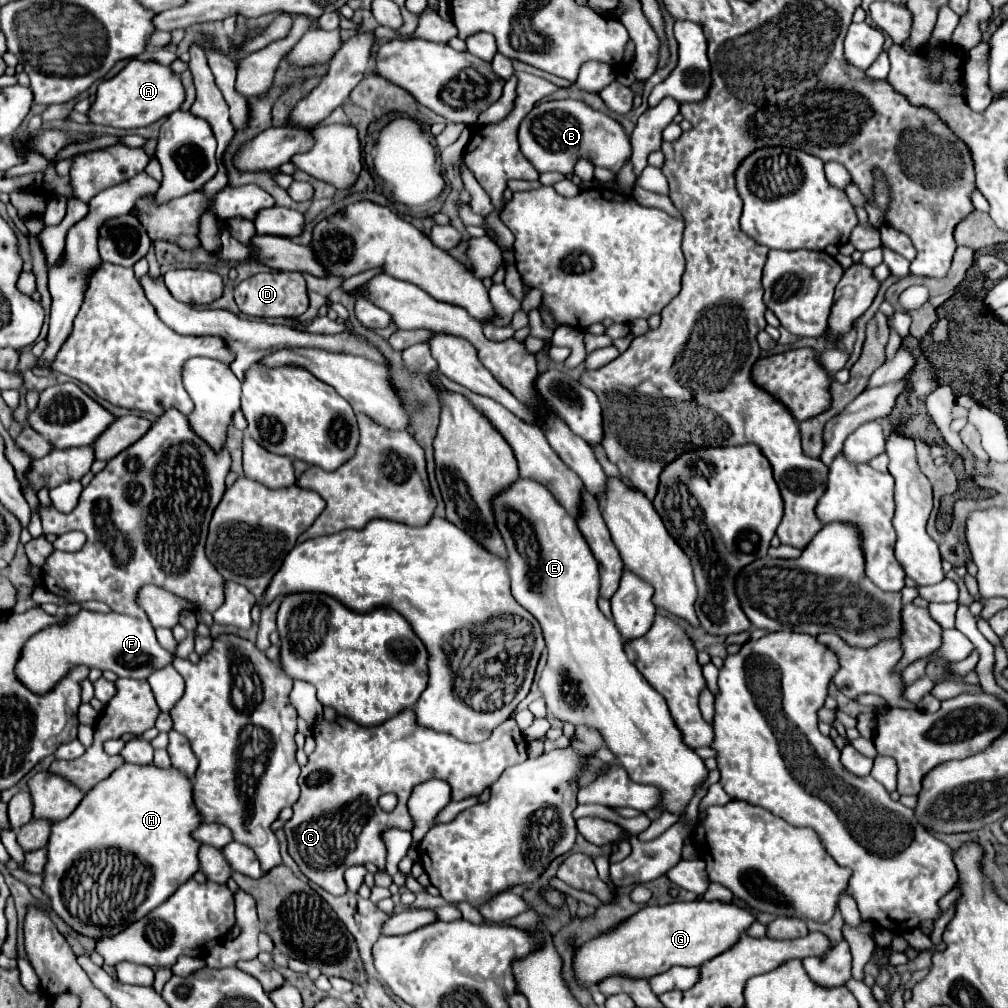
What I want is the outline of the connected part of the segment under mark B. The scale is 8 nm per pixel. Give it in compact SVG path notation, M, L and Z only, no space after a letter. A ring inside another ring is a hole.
M570 98L534 106L520 124L518 140L522 154L538 172L562 172L564 176L574 170L578 158L588 158L594 166L604 166L616 172L632 154L630 138L614 118Z

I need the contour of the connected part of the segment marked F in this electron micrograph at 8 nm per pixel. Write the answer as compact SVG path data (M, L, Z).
M80 610L80 614L68 616L62 624L56 622L30 636L14 666L14 674L26 688L30 688L30 692L48 694L76 666L112 670L120 678L142 680L148 678L150 672L170 664L172 658L174 656L158 644L148 620L136 620L116 612L102 614Z

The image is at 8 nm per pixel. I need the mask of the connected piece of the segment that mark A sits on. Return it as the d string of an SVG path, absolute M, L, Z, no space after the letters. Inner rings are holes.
M132 58L114 78L100 82L96 102L90 108L90 122L114 126L114 128L142 128L168 116L184 104L184 86L178 74L170 66L156 60L136 60Z

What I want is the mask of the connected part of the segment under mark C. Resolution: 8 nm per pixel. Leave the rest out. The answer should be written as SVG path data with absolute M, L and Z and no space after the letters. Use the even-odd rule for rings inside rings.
M414 710L400 712L400 716L376 728L362 728L340 716L334 724L322 720L314 728L314 738L316 750L308 756L298 778L302 792L292 806L294 816L282 830L288 840L288 854L302 874L334 896L346 892L344 872L350 866L370 862L384 870L386 848L380 834L392 826L412 828L406 802L416 784L430 778L448 780L452 784L452 800L462 800L482 794L506 768L528 758L526 740L514 718L496 726L492 736L480 744L460 742L454 736L420 728ZM388 792L398 796L398 806L392 812L384 812L378 806L378 798Z

